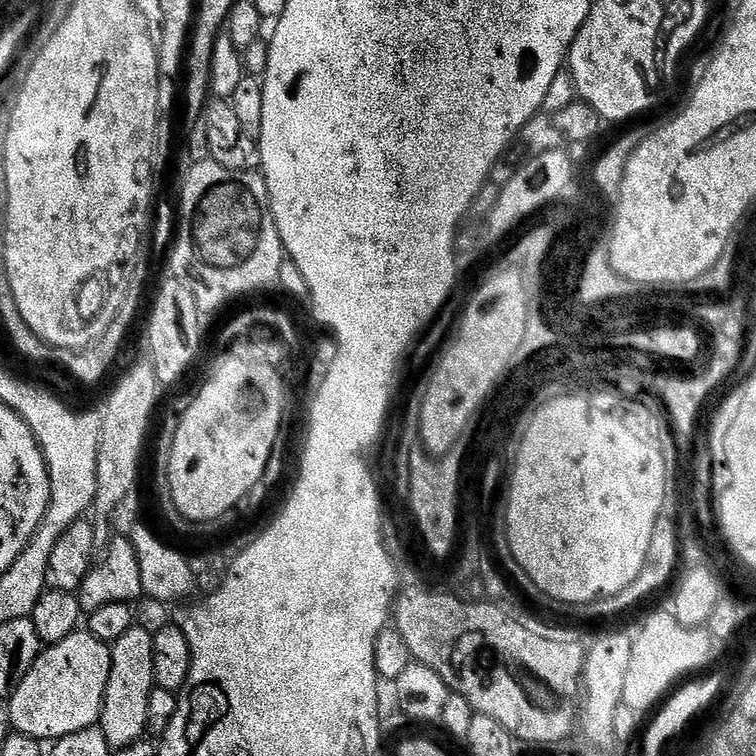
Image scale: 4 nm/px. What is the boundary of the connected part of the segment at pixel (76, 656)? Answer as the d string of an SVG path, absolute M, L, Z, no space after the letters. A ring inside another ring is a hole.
M87 630L71 632L62 642L45 647L26 678L22 678L16 692L7 701L11 727L17 733L32 736L39 742L55 742L78 730L93 727L100 719L100 707L104 705L106 682L110 678L111 669L109 645Z

